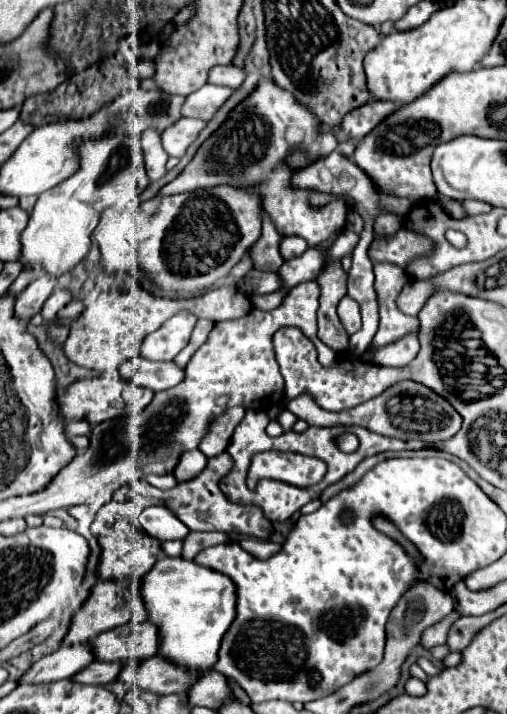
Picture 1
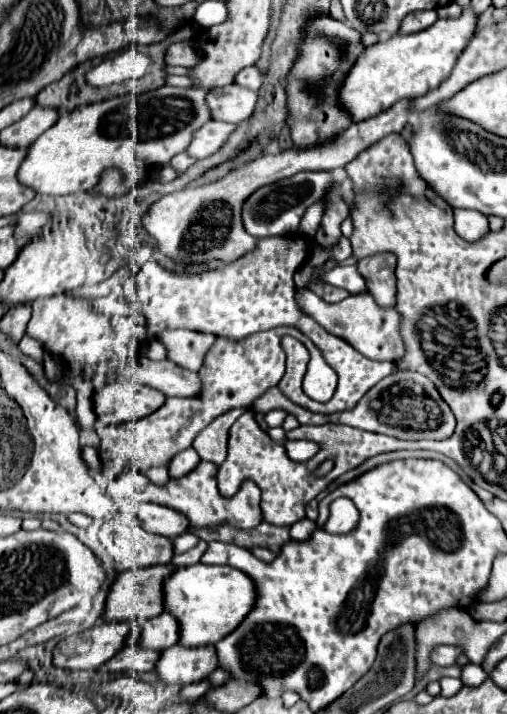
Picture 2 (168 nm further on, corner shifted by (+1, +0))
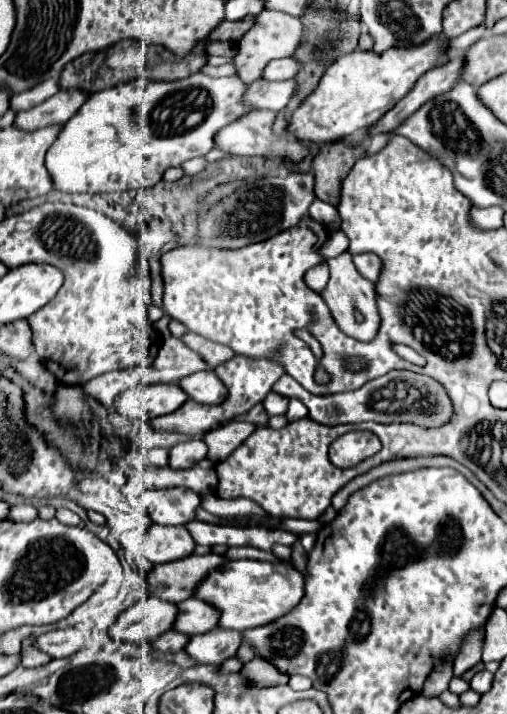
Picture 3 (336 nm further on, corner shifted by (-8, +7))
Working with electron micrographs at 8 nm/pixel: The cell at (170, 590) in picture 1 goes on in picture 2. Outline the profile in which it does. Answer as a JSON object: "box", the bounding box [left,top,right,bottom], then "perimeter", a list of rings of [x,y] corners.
{"box":[166,563,256,647],"perimeter":[[[196,563],[190,567],[176,569],[166,585],[166,611],[176,615],[180,623],[180,643],[186,647],[214,645],[224,639],[232,629],[236,629],[256,603],[256,585],[254,581],[232,567],[204,565]]]}

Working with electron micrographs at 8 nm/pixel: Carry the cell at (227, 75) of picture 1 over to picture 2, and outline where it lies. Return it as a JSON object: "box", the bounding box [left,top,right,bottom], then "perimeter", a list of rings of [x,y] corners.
{"box":[236,67,262,91],"perimeter":[[[246,67],[236,75],[236,83],[252,91],[258,91],[262,85],[262,71],[258,67]]]}

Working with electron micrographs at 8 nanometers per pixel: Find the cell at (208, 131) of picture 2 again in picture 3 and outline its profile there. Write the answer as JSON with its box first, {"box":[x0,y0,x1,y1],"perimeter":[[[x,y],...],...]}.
{"box":[215,110,307,162],"perimeter":[[[251,110],[249,114],[241,116],[233,124],[221,128],[215,136],[215,148],[229,152],[229,154],[239,154],[239,156],[281,156],[289,158],[293,162],[299,162],[307,156],[307,148],[299,142],[295,142],[293,136],[281,138],[271,132],[271,124],[275,120],[275,112],[265,112],[265,110]]]}

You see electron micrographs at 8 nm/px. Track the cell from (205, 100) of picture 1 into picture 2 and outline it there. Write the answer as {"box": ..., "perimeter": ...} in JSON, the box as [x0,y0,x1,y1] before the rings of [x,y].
{"box":[206,83,258,125],"perimeter":[[[232,83],[226,87],[212,89],[206,101],[208,101],[208,107],[212,109],[214,119],[238,125],[254,113],[258,93]]]}

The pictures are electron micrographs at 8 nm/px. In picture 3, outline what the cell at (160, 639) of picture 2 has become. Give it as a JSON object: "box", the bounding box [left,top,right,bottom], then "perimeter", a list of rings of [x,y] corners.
{"box":[171,598,219,634],"perimeter":[[[187,598],[181,604],[177,604],[177,620],[173,622],[171,630],[177,630],[181,634],[203,634],[217,626],[219,612],[197,598]]]}

